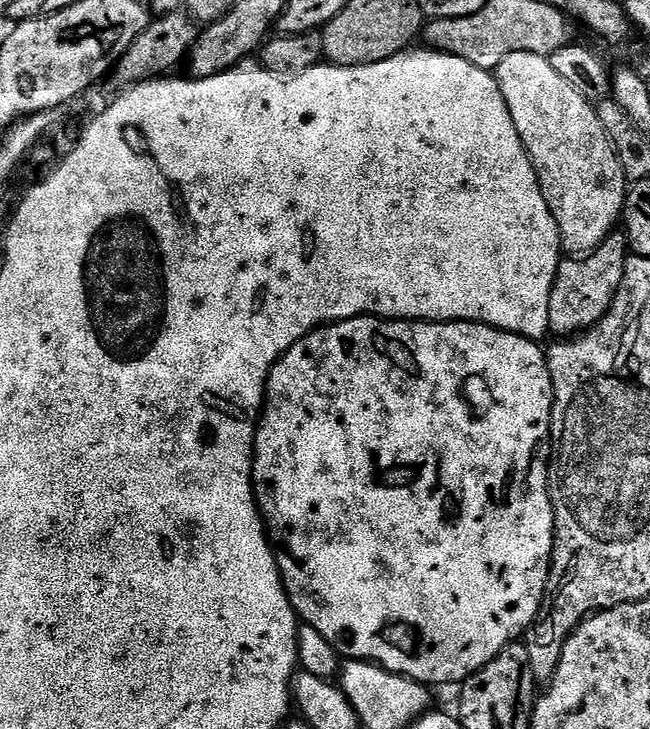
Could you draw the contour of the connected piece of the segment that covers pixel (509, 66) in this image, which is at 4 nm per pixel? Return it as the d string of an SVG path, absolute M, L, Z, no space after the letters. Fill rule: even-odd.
M515 52L502 58L494 75L502 90L502 98L506 98L510 118L514 118L514 126L530 154L542 198L546 198L546 206L550 206L558 222L563 251L573 257L594 251L611 232L617 231L624 214L624 199L628 197L630 184L624 178L622 162L606 130L602 130L602 122L598 122L593 101L574 90L574 86L570 86L570 82L566 82L566 78L562 78L562 74L554 70L552 61L547 56Z

